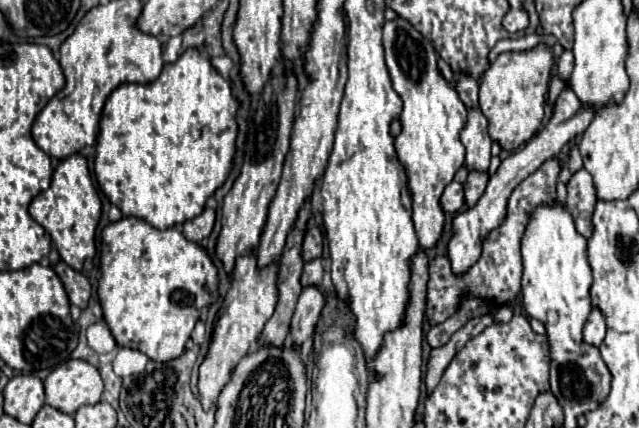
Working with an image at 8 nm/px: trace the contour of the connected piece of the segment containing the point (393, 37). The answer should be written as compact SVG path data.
M398 16L384 24L384 50L394 90L404 102L400 112L402 132L394 138L394 148L408 176L412 220L420 248L428 250L440 238L444 226L444 212L438 204L438 196L442 194L442 188L452 182L456 170L464 164L466 150L460 142L460 130L466 124L466 106L458 98L458 92L440 74L438 54L430 40L426 40L408 20Z

